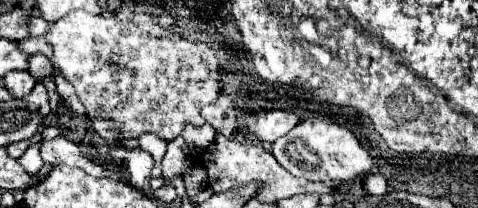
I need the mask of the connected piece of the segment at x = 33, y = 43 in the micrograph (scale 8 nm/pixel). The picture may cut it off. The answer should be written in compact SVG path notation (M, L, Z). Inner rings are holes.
M27 38L27 40L21 40L19 46L23 50L27 50L27 54L35 54L35 52L43 52L50 62L53 64L53 48L51 44L45 40L45 38Z

